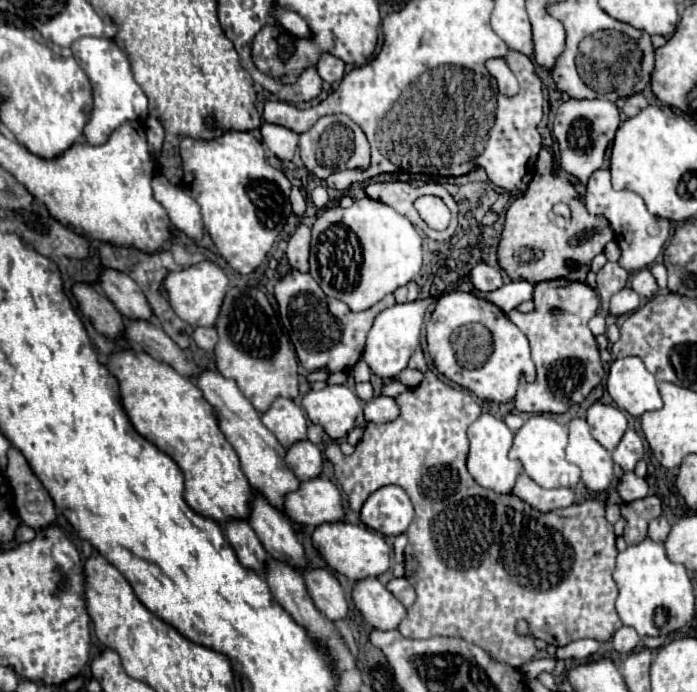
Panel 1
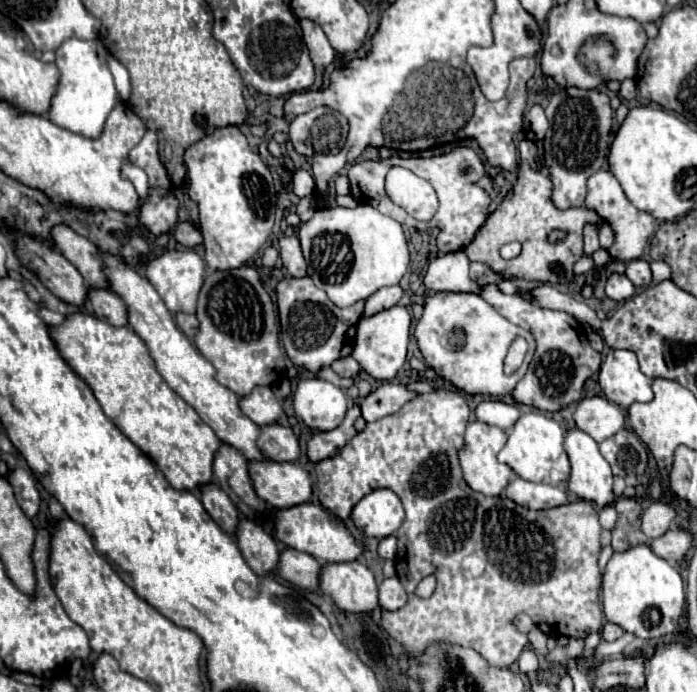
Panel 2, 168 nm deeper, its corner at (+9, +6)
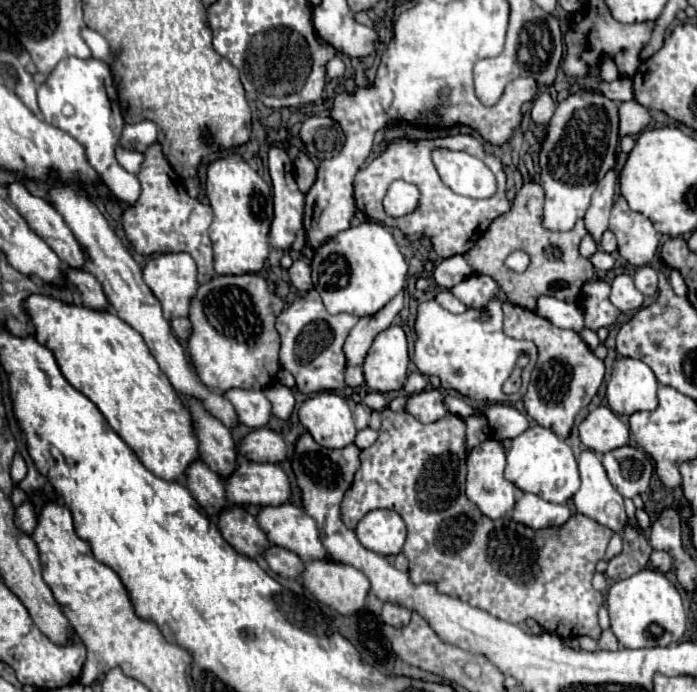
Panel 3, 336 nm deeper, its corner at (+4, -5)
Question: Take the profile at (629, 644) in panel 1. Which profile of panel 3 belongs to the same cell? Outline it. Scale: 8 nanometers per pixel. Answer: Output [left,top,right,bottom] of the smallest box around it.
[598,629,620,651]

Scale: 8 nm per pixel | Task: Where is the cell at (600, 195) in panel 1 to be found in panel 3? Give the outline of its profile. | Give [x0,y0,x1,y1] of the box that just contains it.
[610,195,660,267]

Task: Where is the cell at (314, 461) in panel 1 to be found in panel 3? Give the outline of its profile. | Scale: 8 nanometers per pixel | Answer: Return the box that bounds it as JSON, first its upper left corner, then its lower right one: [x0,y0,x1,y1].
[240,427,286,465]

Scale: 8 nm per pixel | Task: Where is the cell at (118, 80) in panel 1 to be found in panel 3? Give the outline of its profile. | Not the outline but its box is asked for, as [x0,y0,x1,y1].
[38,57,142,205]

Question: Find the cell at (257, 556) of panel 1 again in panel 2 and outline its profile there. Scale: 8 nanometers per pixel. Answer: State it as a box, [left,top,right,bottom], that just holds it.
[199,482,239,534]

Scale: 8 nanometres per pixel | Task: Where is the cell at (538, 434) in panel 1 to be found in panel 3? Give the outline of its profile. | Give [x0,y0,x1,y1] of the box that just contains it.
[504,425,580,503]

